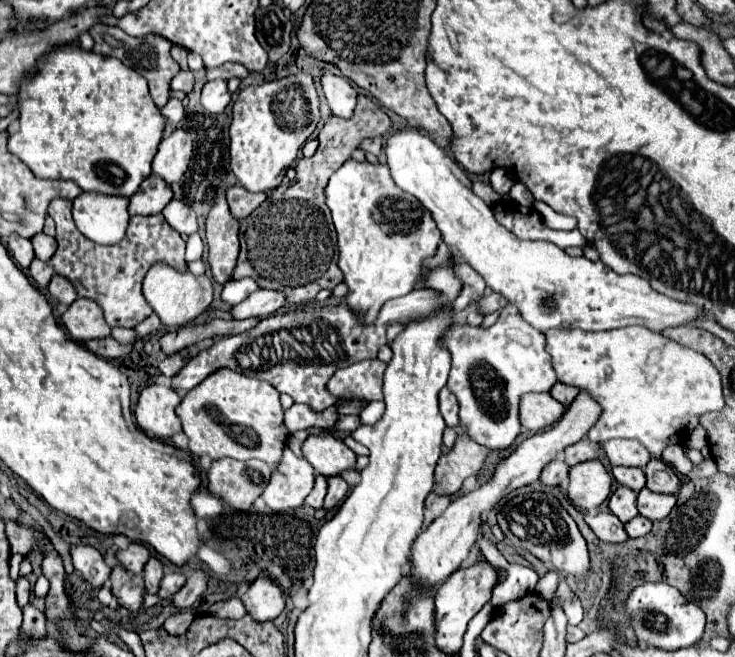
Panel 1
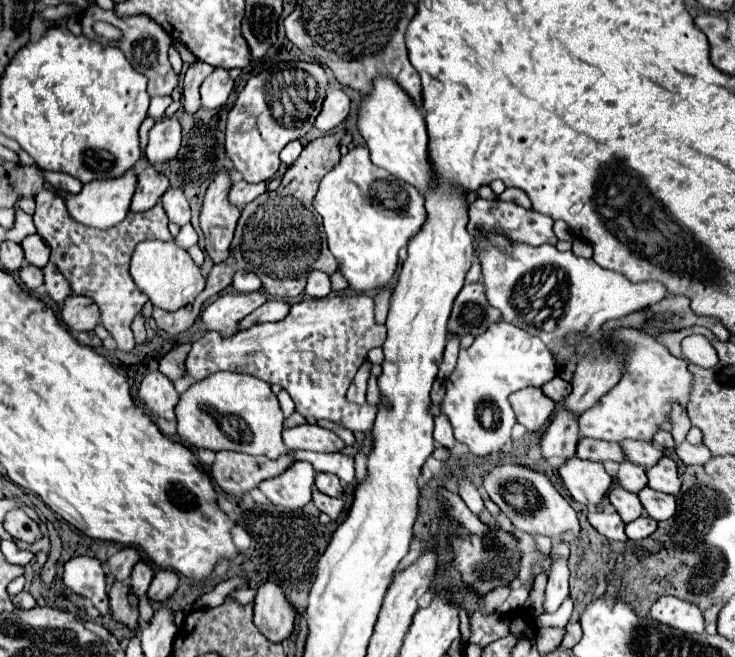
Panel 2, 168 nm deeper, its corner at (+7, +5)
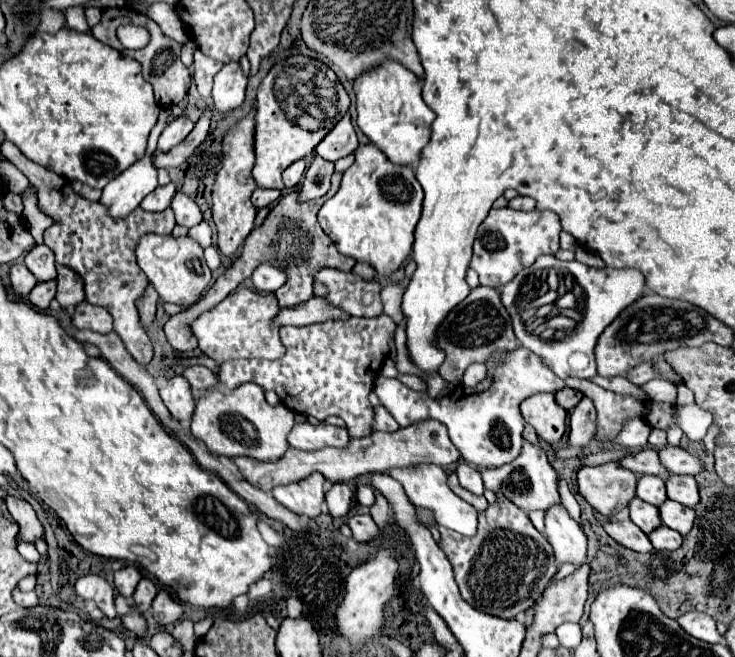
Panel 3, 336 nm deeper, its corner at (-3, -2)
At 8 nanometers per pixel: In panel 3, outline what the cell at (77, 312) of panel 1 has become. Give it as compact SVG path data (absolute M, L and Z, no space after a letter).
M87 301L79 303L73 313L73 325L77 329L89 329L97 333L109 333L113 329L113 319L111 315L97 305L91 305Z

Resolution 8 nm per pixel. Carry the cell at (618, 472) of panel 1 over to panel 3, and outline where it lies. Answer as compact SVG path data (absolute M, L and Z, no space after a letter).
M643 475L637 481L637 497L659 507L667 495L665 495L665 481L659 475Z

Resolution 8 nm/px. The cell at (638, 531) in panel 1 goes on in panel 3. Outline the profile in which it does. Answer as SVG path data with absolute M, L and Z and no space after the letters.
M665 525L657 527L647 537L653 543L653 549L657 549L657 551L673 551L673 549L679 549L681 547L681 541L683 541L683 537L677 531L667 529Z

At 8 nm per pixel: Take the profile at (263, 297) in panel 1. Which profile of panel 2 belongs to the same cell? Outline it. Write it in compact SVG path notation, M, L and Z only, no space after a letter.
M263 292L221 294L213 304L203 308L203 312L199 314L199 322L205 326L205 330L219 332L221 336L233 336L239 330L241 318L265 304L265 300L267 296Z

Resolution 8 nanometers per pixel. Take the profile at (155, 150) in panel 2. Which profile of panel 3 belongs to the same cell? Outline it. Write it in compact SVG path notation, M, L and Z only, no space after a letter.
M183 115L183 117L177 117L177 119L173 119L173 121L169 121L167 127L163 129L163 133L159 135L157 149L159 149L159 151L171 151L175 145L179 145L179 143L191 133L193 127L195 127L195 123L189 121L185 115Z

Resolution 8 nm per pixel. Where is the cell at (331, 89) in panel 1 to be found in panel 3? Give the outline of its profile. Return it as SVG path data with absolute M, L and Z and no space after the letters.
M349 113L343 115L337 121L337 125L329 131L329 135L323 137L323 141L315 147L317 155L327 161L337 161L337 159L353 153L355 149L357 149L357 135L351 125Z

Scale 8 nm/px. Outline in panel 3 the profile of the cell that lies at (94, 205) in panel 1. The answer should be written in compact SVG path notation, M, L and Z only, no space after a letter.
M143 157L139 163L123 171L123 175L105 185L99 203L107 207L111 219L125 219L155 187L157 169L153 167L151 157Z

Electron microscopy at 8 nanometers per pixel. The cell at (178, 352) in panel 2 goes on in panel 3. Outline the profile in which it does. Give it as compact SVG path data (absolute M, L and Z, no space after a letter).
M203 365L185 367L183 377L189 381L189 385L191 385L193 391L203 391L203 389L209 389L209 387L217 387L215 373L211 369L203 367Z

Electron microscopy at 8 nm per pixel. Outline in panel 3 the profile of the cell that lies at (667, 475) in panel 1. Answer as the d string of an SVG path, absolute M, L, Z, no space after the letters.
M669 475L665 485L667 485L669 499L673 499L681 505L687 505L687 507L695 507L699 503L697 483L691 475Z

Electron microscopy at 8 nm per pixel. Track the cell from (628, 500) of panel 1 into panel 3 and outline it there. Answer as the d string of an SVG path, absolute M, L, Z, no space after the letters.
M639 497L631 499L629 511L631 511L631 521L645 533L651 533L653 529L657 529L661 525L661 517L659 517L657 507L641 501Z

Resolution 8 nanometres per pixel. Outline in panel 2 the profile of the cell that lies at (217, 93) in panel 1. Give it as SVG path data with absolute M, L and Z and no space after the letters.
M215 68L201 86L201 102L203 108L219 108L227 102L233 90L233 80L225 68Z

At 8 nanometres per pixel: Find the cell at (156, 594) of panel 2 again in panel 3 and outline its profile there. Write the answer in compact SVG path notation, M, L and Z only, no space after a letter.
M159 591L157 597L153 599L153 615L155 615L157 623L169 625L169 623L175 623L181 619L183 607L167 591Z

